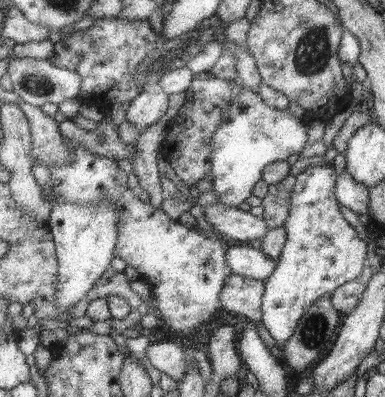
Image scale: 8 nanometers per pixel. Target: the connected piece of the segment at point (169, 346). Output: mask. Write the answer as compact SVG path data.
M152 338L148 349L146 349L148 363L168 377L180 381L187 372L188 358L180 345L172 341L156 341Z

